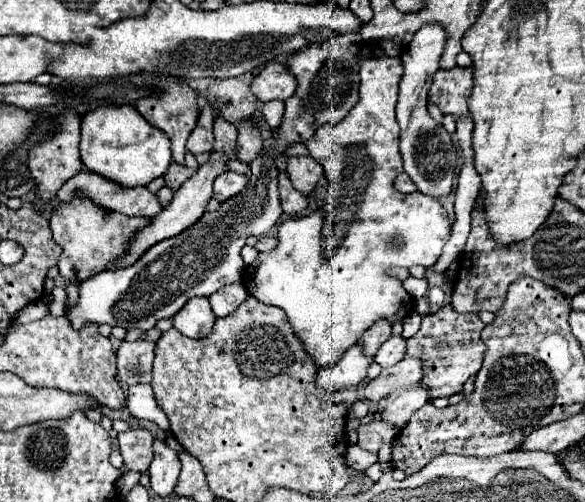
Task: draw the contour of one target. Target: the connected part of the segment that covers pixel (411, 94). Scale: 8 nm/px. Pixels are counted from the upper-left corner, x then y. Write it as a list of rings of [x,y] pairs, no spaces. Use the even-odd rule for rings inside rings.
[[[422,25],[422,29],[414,35],[414,41],[404,49],[402,57],[404,75],[400,81],[400,95],[396,105],[396,119],[400,125],[400,155],[404,171],[408,173],[416,189],[432,199],[442,199],[450,195],[456,169],[460,163],[460,155],[452,141],[452,135],[440,123],[436,123],[426,109],[432,77],[440,69],[438,61],[442,49],[444,49],[442,29],[438,29],[438,25]]]

